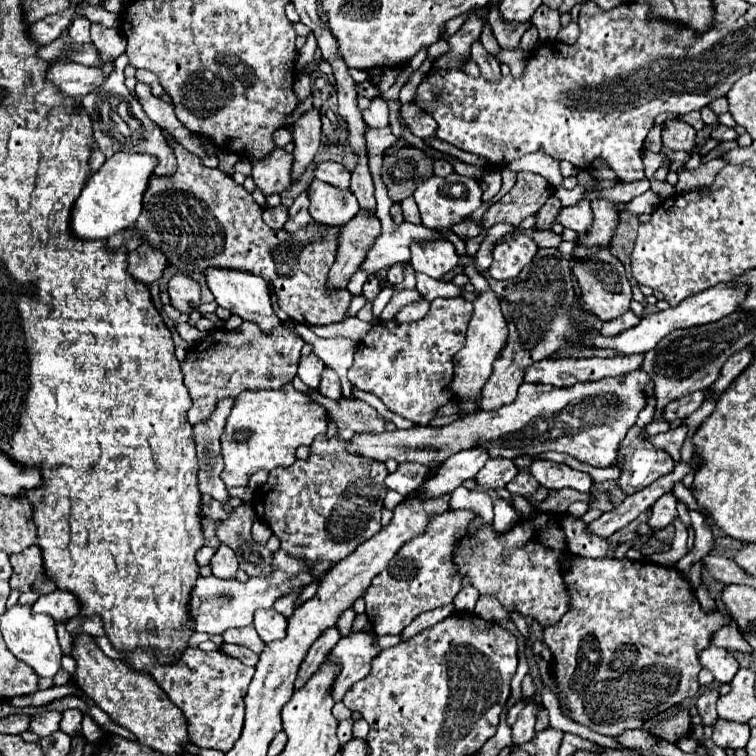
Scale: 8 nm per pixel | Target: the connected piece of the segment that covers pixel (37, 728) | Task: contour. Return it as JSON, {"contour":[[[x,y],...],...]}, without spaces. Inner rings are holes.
{"contour":[[[59,712],[35,714],[35,716],[31,716],[29,730],[35,732],[39,738],[47,738],[49,734],[53,734],[59,728],[59,722],[61,722],[61,714]]]}

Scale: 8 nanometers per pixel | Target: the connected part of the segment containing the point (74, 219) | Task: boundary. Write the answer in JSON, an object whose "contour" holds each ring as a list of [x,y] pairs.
{"contour":[[[117,152],[85,184],[71,210],[71,234],[79,240],[107,240],[131,226],[141,214],[141,198],[153,174],[157,158],[151,154]]]}

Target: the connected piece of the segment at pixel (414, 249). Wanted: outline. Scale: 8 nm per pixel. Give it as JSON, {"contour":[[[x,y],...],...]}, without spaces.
{"contour":[[[435,240],[411,246],[411,266],[435,280],[441,280],[459,266],[459,254],[447,240]]]}

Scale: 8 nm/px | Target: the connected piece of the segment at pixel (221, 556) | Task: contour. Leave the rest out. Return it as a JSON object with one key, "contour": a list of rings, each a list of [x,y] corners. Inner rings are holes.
{"contour":[[[221,544],[211,560],[211,568],[213,568],[213,576],[219,576],[223,580],[233,580],[239,570],[239,560],[229,546]]]}

